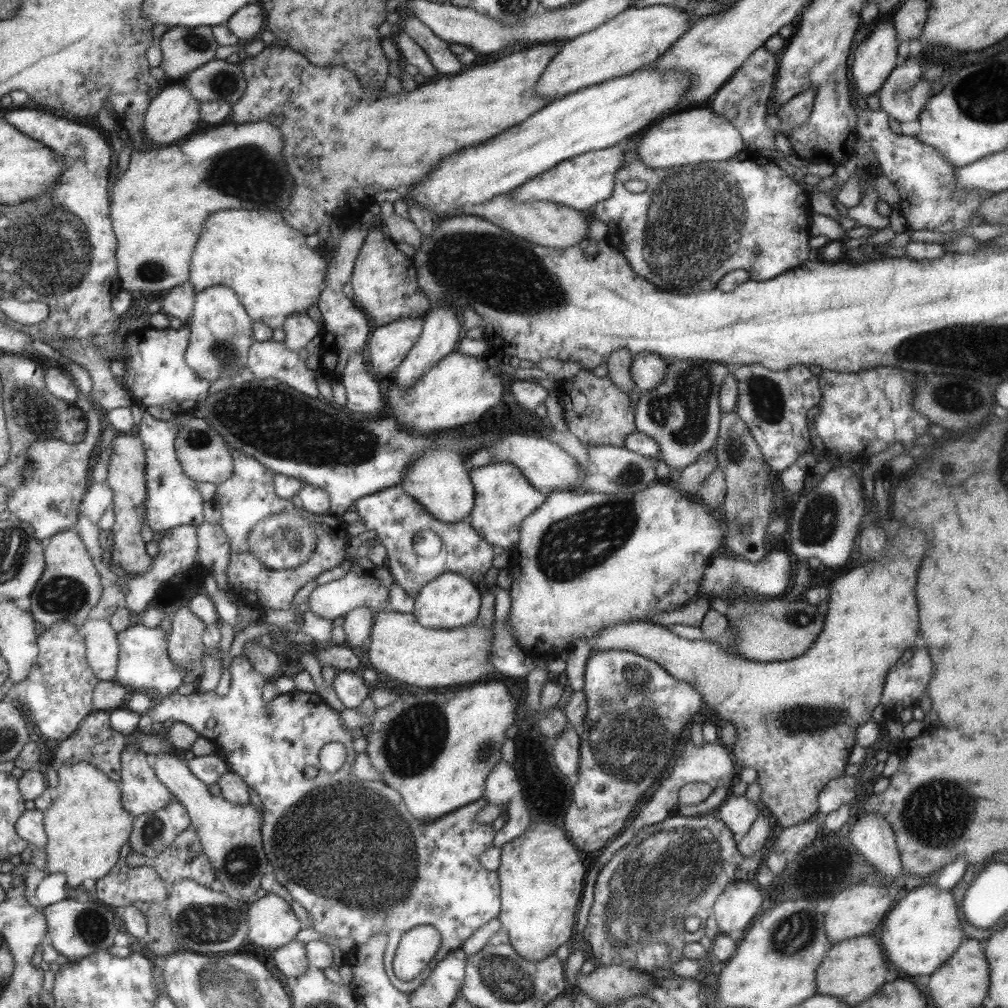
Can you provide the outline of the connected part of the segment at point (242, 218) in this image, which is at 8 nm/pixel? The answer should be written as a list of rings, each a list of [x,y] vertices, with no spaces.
[[[219,210],[203,221],[200,237],[191,255],[189,279],[194,293],[209,286],[226,286],[241,301],[252,322],[262,322],[269,328],[282,328],[289,314],[305,312],[318,302],[321,284],[326,276],[325,260],[305,243],[305,235],[292,229],[279,211]]]

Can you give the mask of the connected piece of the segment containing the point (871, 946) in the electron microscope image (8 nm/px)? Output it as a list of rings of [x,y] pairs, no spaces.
[[[871,936],[847,938],[843,942],[833,944],[816,969],[815,994],[828,994],[847,1002],[849,1006],[851,1004],[857,1006],[857,1002],[867,1000],[871,994],[879,990],[879,986],[885,984],[885,974],[887,974],[887,962],[875,938]]]

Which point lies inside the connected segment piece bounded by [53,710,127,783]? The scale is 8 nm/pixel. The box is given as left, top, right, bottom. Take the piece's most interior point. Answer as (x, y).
(94, 741)

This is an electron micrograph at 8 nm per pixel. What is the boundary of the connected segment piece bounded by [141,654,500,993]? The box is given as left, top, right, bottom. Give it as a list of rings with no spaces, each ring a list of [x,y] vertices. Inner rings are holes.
[[[243,654],[237,655],[232,659],[227,668],[229,671],[229,689],[223,696],[219,696],[213,691],[207,691],[204,693],[190,693],[189,695],[181,695],[176,692],[169,693],[164,697],[154,700],[151,708],[141,715],[147,715],[152,720],[152,722],[165,722],[165,720],[173,720],[173,722],[184,722],[188,724],[199,737],[206,738],[213,744],[217,744],[220,750],[217,750],[218,756],[221,757],[225,763],[229,764],[229,770],[231,772],[240,776],[245,782],[246,786],[251,788],[259,796],[262,804],[262,822],[260,824],[260,839],[262,840],[262,847],[265,856],[270,861],[270,866],[272,867],[272,873],[275,876],[276,882],[283,885],[287,892],[290,893],[291,898],[298,902],[309,914],[311,920],[311,925],[315,932],[327,938],[351,938],[354,944],[363,944],[369,940],[372,934],[379,931],[385,931],[388,936],[388,943],[386,944],[386,950],[384,951],[383,964],[385,975],[389,979],[389,983],[401,993],[411,993],[414,992],[423,981],[425,981],[430,975],[431,971],[436,968],[436,965],[445,958],[449,953],[452,953],[456,949],[460,949],[466,938],[469,938],[472,932],[479,932],[479,928],[485,924],[491,918],[497,918],[500,909],[500,882],[496,871],[490,871],[480,865],[479,857],[485,850],[491,846],[491,841],[493,840],[493,829],[491,829],[491,824],[489,823],[478,823],[475,821],[475,814],[478,810],[482,809],[488,802],[482,796],[475,800],[475,802],[470,802],[465,806],[460,806],[458,809],[453,810],[453,812],[443,814],[442,817],[436,818],[435,820],[429,821],[427,823],[418,821],[411,813],[408,812],[407,807],[404,805],[401,795],[395,792],[390,786],[383,784],[380,781],[377,784],[377,790],[375,792],[367,792],[367,790],[361,790],[361,792],[337,792],[337,802],[335,802],[335,792],[331,792],[331,786],[337,788],[335,784],[353,784],[358,780],[351,774],[350,768],[353,764],[353,759],[357,757],[357,753],[353,750],[353,738],[351,737],[350,730],[342,724],[340,719],[340,714],[334,711],[325,703],[318,692],[301,692],[301,690],[293,689],[290,692],[283,694],[278,694],[275,698],[268,702],[269,709],[265,709],[265,703],[261,699],[261,688],[263,684],[267,681],[260,672],[257,672],[253,665],[247,660]],[[328,742],[340,742],[344,744],[345,747],[345,761],[341,765],[339,770],[335,772],[328,773],[319,767],[318,755],[319,750],[324,744]],[[305,767],[312,767],[316,769],[317,775],[314,779],[305,779],[303,777],[303,769]],[[359,836],[367,838],[367,842],[359,842]],[[419,925],[431,925],[433,928],[437,929],[440,934],[440,947],[437,953],[433,956],[433,959],[427,964],[425,970],[422,970],[420,974],[409,981],[401,981],[395,977],[392,970],[392,960],[393,956],[397,950],[397,945],[401,936],[404,932],[407,932],[410,928]]]

